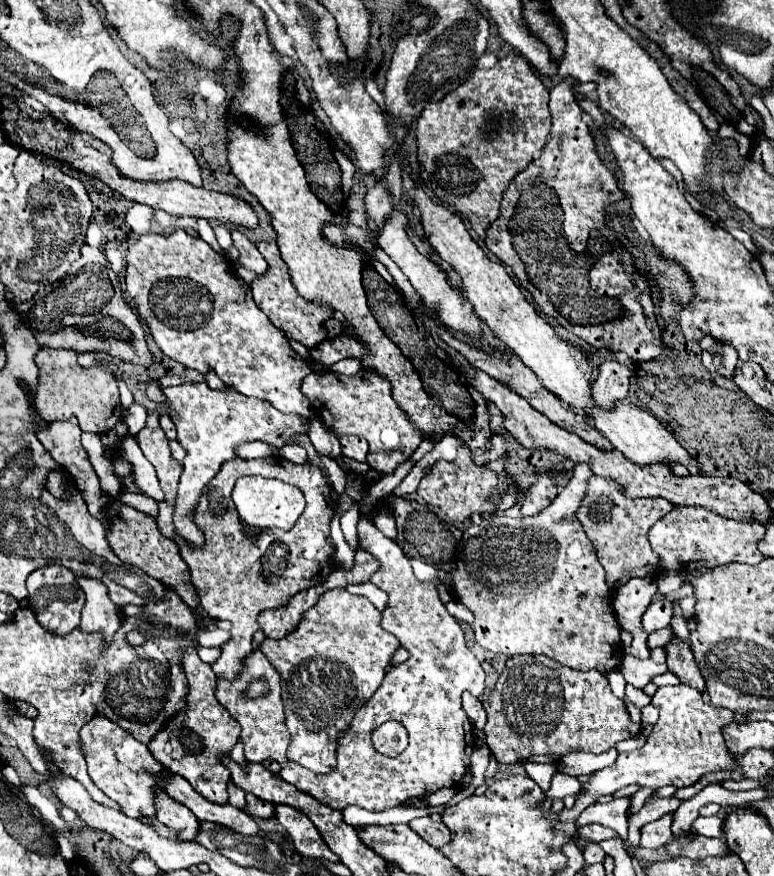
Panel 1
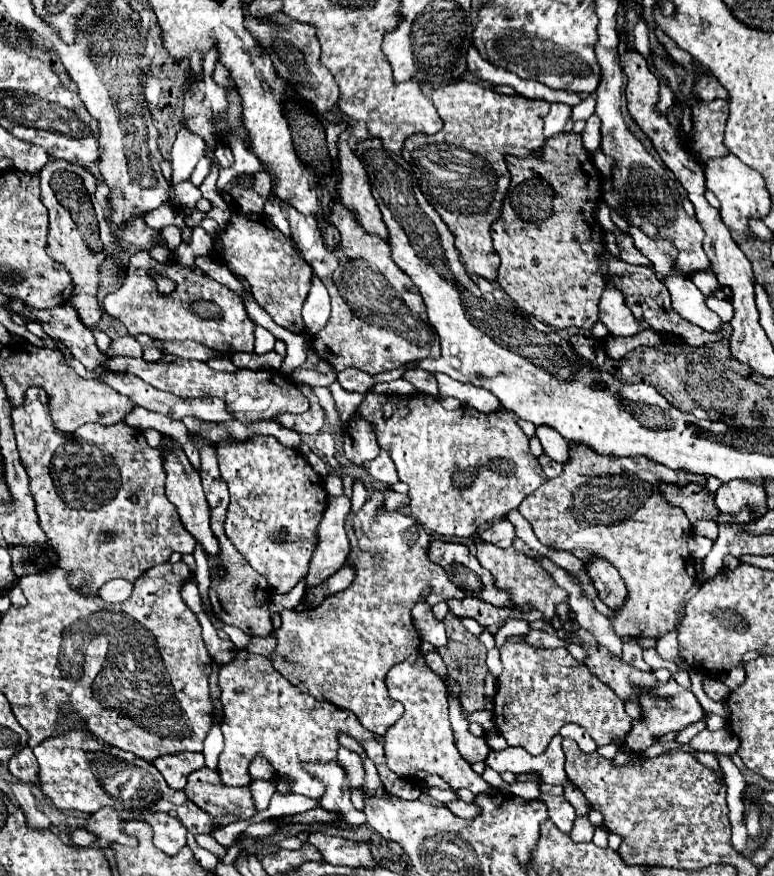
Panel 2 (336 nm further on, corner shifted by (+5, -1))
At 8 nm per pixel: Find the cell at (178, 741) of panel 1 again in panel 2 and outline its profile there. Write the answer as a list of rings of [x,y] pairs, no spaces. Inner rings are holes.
[[[177,753],[157,757],[153,765],[161,771],[171,789],[183,789],[189,773],[205,767],[205,759],[203,753]]]

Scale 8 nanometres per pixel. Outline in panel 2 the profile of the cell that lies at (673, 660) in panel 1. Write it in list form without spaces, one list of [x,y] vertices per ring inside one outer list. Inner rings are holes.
[[[591,557],[585,563],[585,571],[591,577],[595,589],[599,591],[599,599],[611,607],[611,609],[619,609],[621,601],[625,599],[625,585],[621,581],[621,575],[617,573],[617,569],[613,569],[613,565],[601,557]]]

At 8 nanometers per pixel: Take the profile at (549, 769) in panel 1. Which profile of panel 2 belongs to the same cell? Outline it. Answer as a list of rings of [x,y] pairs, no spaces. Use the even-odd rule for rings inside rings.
[[[491,729],[489,733],[485,733],[485,741],[487,741],[487,745],[489,745],[493,751],[507,747],[505,739],[501,737],[501,733],[497,733],[497,729]]]

